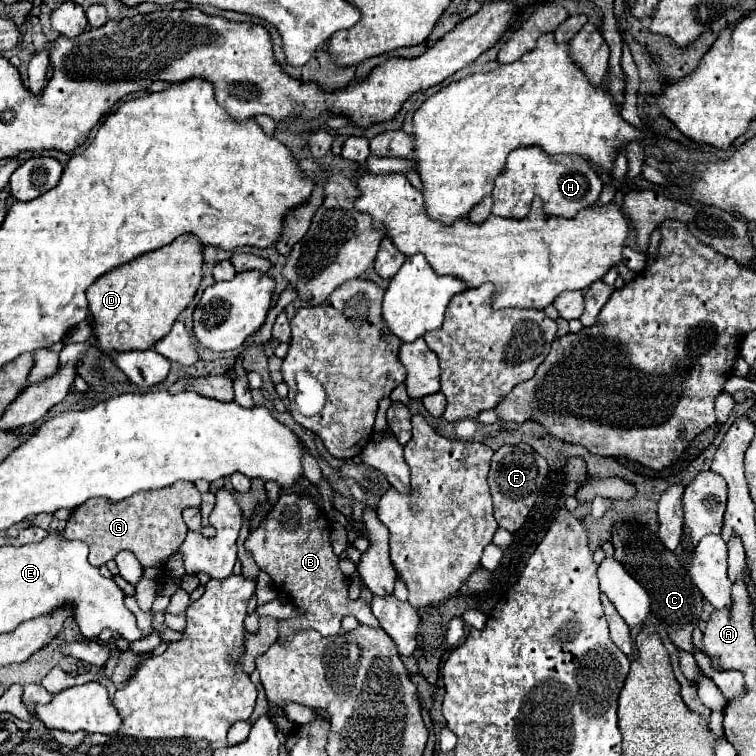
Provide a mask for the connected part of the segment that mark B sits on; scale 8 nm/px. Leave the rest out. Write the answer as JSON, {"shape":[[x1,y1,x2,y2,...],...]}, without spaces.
{"shape":[[285,493,283,505,279,499,279,503,275,503,275,507,261,521,257,531,253,531,245,541,245,549,251,553,259,569,269,573,275,589,289,595,295,607,299,609,299,617,277,621,277,641,281,643,289,641,289,637,293,637,293,633,299,629,315,629,323,637,337,635,341,629,341,619,345,615,353,615,359,623,365,623,369,627,379,625,365,601,359,599,359,603,349,603,349,581,345,581,347,577,339,571,339,557,333,553,329,543,329,527,331,523,327,515,317,509,313,499,309,499,307,495]]}

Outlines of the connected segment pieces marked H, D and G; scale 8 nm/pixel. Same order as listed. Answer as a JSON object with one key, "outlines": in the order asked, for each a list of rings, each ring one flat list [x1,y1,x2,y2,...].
{"outlines":[[[521,147,521,149,515,149,515,151,509,153,505,173,495,183,495,189,493,189,493,215,507,217,507,219,525,219,529,209,531,209,533,199,539,197,543,201,543,213,545,215,555,215,555,217,561,215,561,217,571,219,581,209,595,203,601,189,603,189,603,183,601,183,597,171,591,165,585,165,581,161,581,157,549,157,547,153,543,153,541,147]],[[177,237,173,245,147,253,109,275,99,277,89,289,89,313,93,315,93,333,101,351,147,349,169,333,179,313,193,301,203,279,203,245,197,237]],[[177,481,157,491,141,491,119,503,85,501,85,505,77,507,69,517,63,537,85,541,89,545,89,563,97,567,111,561,123,549,133,551,143,567,159,567,179,549,189,531,181,519,181,511,199,505,201,493,191,481]]]}

